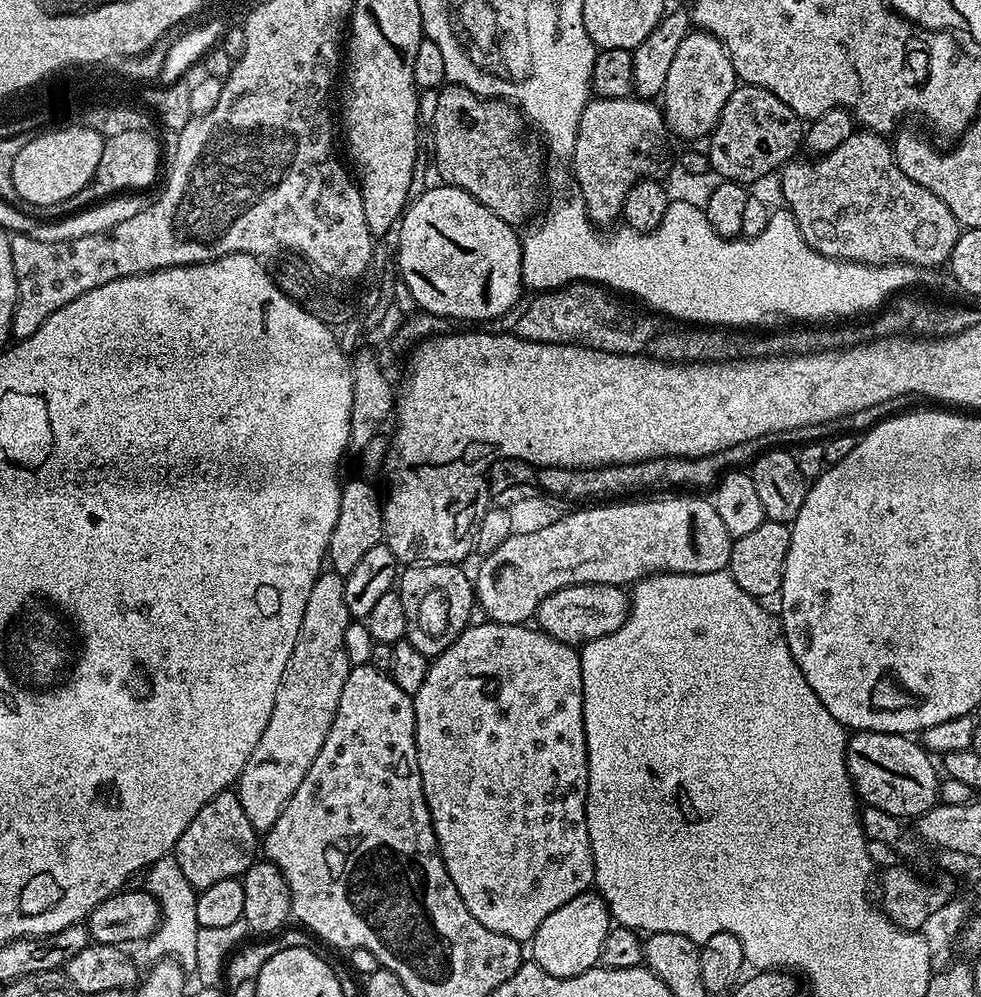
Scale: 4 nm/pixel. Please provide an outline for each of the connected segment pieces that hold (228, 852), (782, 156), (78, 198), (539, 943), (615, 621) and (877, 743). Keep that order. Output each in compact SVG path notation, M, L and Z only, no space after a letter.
M234 790L214 794L214 798L198 810L190 826L182 830L174 855L186 882L197 890L214 886L214 882L222 882L222 878L243 877L244 871L257 859L258 833L250 818L246 818L246 810L242 810L242 802Z
M741 83L726 99L721 116L707 137L706 153L711 171L720 180L733 180L745 186L763 175L779 173L799 153L796 151L801 151L805 127L805 121L782 98L757 84Z
M129 130L126 134L114 134L107 137L102 150L102 162L98 162L96 178L85 186L78 194L66 198L62 202L54 202L46 206L42 212L45 217L59 218L77 212L97 200L104 200L108 196L115 196L117 192L130 192L133 190L148 190L156 180L156 175L161 175L160 144L152 137L151 131Z
M589 890L578 894L578 898L570 898L566 906L554 910L554 914L549 914L542 921L542 926L538 926L530 941L531 959L539 968L546 970L548 976L556 976L559 980L582 974L599 965L602 942L606 942L609 927L608 903L599 892Z
M571 584L552 592L536 607L534 624L563 644L583 645L589 640L609 636L623 626L632 611L629 593L618 584Z
M857 732L848 738L848 773L852 787L867 807L901 818L917 818L938 803L941 773L923 743L899 732Z

